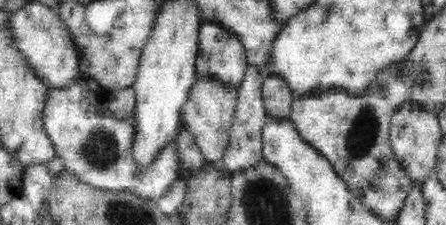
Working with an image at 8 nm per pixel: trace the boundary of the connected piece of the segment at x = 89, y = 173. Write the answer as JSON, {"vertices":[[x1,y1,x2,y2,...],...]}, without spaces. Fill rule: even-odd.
{"vertices":[[80,74,68,83,45,89,39,107,40,122,54,155,62,160,62,170,80,183,110,190,130,190,149,201,168,195,187,174,175,144,162,149,158,161,146,175,135,175,129,160,130,138,134,135,132,123,112,114,110,98,109,90]]}

